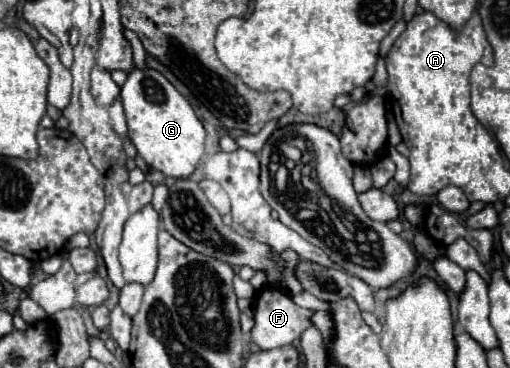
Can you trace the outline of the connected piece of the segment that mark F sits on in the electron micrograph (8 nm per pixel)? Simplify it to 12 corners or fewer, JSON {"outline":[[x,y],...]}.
{"outline":[[274,286],[258,292],[250,336],[260,350],[288,346],[312,312]]}

